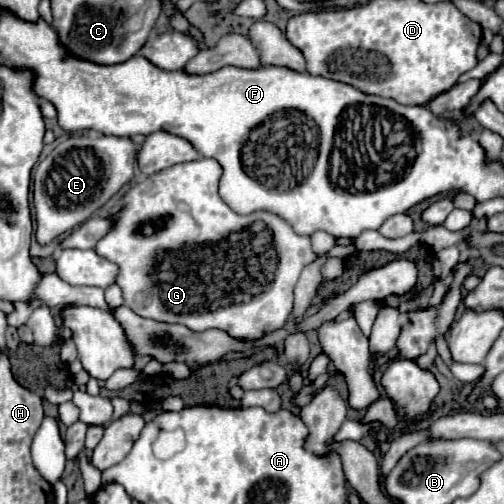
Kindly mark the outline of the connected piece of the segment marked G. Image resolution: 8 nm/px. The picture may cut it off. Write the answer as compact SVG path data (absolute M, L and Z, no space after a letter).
M197 159L159 171L135 187L123 199L115 229L99 243L97 253L119 265L117 285L123 289L125 305L147 319L181 323L193 331L221 329L233 339L261 339L285 327L293 309L293 289L305 265L315 259L311 241L297 235L285 219L269 211L251 215L235 213L217 193L221 165L215 159Z

